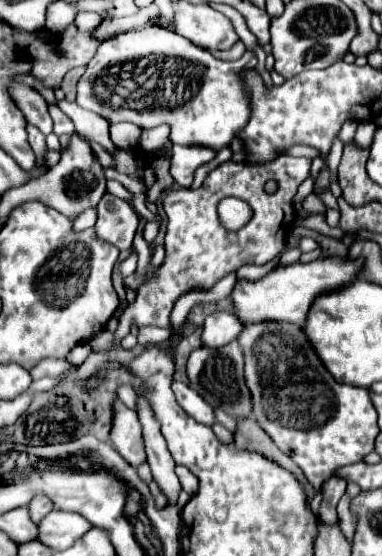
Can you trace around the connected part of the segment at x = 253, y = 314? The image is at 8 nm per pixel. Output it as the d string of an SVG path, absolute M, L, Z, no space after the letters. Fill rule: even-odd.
M320 257L320 259L306 263L306 265L292 263L288 267L276 267L258 281L238 279L234 289L228 295L232 301L230 311L242 323L242 327L248 327L250 323L266 323L266 321L302 325L314 297L324 291L332 291L336 287L342 287L342 285L354 281L356 275L360 273L360 267L362 267L362 261Z

